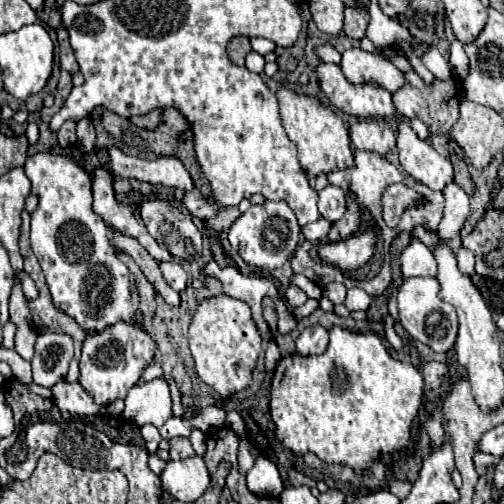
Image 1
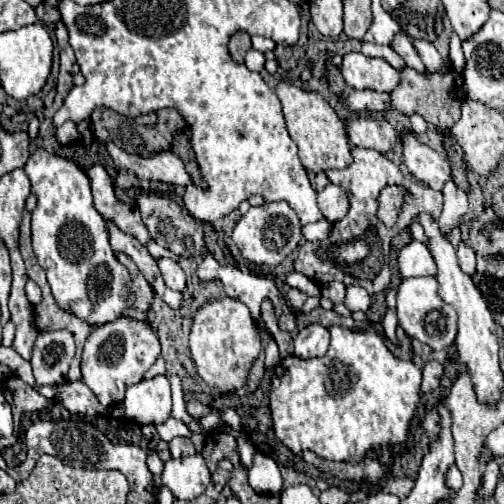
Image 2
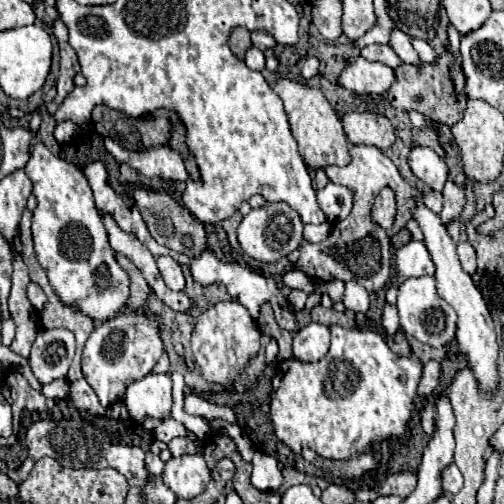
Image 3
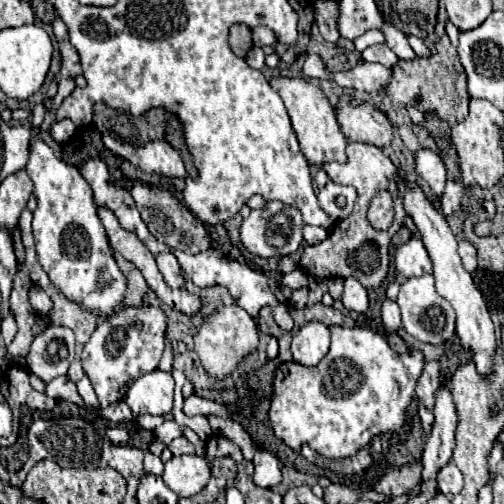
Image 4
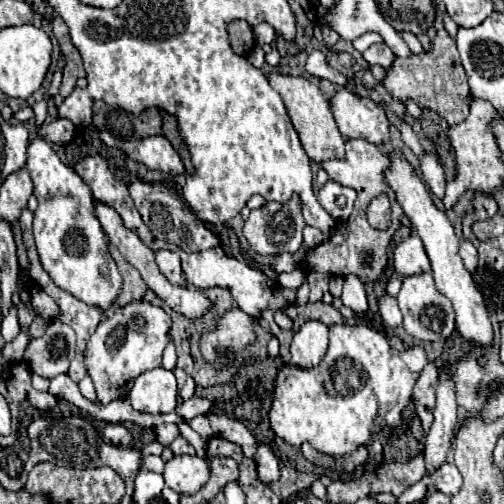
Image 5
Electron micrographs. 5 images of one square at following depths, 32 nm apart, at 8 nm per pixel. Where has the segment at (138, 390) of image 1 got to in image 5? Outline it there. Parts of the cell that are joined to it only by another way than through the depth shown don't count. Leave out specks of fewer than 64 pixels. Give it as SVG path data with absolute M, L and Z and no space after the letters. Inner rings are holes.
M164 368L148 370L136 378L126 398L136 412L168 414L176 406L176 378Z

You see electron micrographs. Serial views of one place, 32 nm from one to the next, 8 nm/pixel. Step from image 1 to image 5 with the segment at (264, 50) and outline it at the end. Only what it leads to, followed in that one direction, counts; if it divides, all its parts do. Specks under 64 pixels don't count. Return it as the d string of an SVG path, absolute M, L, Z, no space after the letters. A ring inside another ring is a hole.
M258 24L254 28L254 38L256 38L256 46L264 46L264 44L272 44L276 40L276 32L272 26L268 24Z

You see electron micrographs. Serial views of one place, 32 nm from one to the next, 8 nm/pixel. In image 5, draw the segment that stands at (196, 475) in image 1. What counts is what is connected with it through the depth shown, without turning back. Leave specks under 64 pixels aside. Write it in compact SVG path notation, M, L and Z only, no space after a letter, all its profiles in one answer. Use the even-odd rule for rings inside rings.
M182 454L166 462L162 476L164 476L164 482L180 496L196 494L208 482L210 466L204 458Z

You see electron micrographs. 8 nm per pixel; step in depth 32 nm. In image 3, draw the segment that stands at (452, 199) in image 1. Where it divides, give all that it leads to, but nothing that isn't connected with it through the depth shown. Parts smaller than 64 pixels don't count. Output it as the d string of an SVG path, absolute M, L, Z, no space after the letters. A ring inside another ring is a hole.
M446 184L442 194L444 194L444 208L440 212L440 218L442 218L442 224L448 226L450 220L460 216L460 213L464 210L466 200L464 195L462 195L462 198L459 198L461 194L456 184Z

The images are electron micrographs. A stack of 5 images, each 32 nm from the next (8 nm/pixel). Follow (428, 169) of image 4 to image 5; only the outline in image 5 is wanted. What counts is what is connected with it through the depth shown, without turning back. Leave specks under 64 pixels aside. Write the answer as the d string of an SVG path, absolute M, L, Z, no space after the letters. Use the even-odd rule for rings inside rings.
M424 152L420 156L420 172L422 172L422 178L426 180L426 184L430 186L430 190L434 192L434 196L442 198L446 176L444 176L442 164L438 162L438 156L432 152Z

